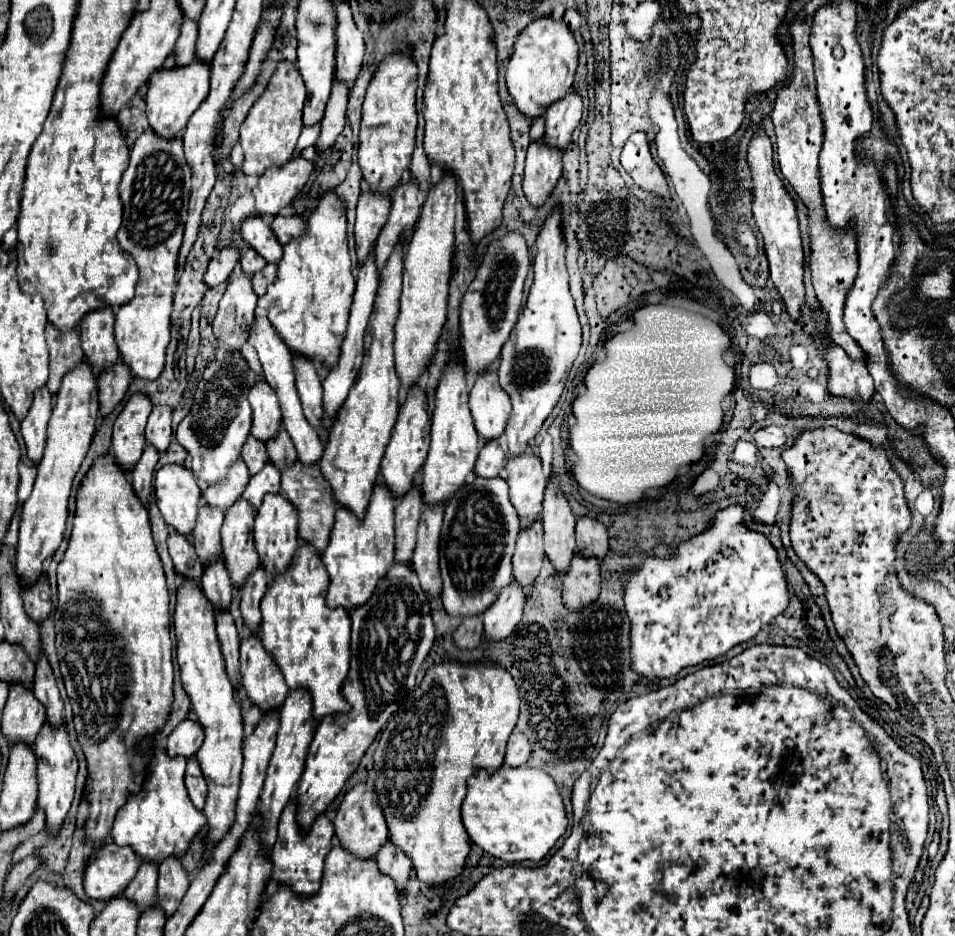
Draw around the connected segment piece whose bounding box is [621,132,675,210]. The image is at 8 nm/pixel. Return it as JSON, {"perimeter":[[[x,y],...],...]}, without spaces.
{"perimeter":[[[635,132],[627,144],[623,146],[621,152],[621,166],[629,172],[629,176],[633,178],[633,182],[637,186],[641,186],[647,192],[655,192],[659,194],[665,204],[675,210],[675,204],[669,198],[669,190],[667,190],[667,182],[665,182],[665,174],[661,172],[661,168],[657,166],[657,162],[653,160],[651,152],[649,152],[649,142],[647,136],[643,132]]]}

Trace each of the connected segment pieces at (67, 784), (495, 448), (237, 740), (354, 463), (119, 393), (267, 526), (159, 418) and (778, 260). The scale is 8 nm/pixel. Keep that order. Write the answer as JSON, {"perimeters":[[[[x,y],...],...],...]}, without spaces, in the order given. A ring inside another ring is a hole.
{"perimeters":[[[[43,724],[35,742],[35,758],[37,758],[37,808],[45,812],[45,830],[57,836],[69,812],[75,790],[75,776],[77,776],[77,758],[69,744],[65,724],[61,726]]],[[[491,440],[487,444],[483,444],[477,464],[475,464],[475,476],[483,476],[483,478],[495,478],[499,476],[499,470],[505,464],[505,452],[501,450],[497,440]]],[[[187,578],[183,580],[183,586],[177,592],[175,636],[177,636],[177,662],[181,670],[181,682],[183,682],[185,692],[191,698],[193,712],[199,724],[203,724],[203,732],[205,732],[203,746],[199,748],[195,758],[203,770],[203,776],[209,788],[207,802],[203,808],[203,814],[207,816],[207,822],[209,822],[207,838],[209,842],[219,842],[229,832],[235,820],[239,774],[241,774],[241,764],[243,764],[243,754],[241,754],[243,720],[241,720],[239,704],[233,694],[233,686],[239,688],[239,682],[241,682],[239,636],[237,636],[237,628],[235,628],[231,614],[229,612],[215,614],[203,590],[199,590],[195,582]],[[215,626],[217,626],[217,632],[215,632]],[[219,642],[221,642],[221,648],[219,648]],[[225,666],[227,666],[227,672],[225,672]]],[[[403,244],[395,246],[387,266],[379,276],[379,292],[375,298],[375,308],[365,334],[365,358],[357,374],[355,384],[349,390],[347,402],[341,408],[329,440],[325,444],[325,454],[319,468],[333,490],[333,500],[337,506],[351,510],[363,520],[373,494],[379,462],[389,444],[393,424],[399,414],[399,376],[393,362],[393,340],[395,340],[395,320],[399,316],[399,292],[401,292],[401,272],[403,272]]],[[[117,362],[111,370],[103,372],[97,378],[99,418],[107,418],[115,410],[115,406],[123,400],[129,382],[131,382],[131,372],[121,362]]],[[[267,494],[265,496],[265,500],[255,516],[253,538],[255,538],[255,550],[261,560],[259,564],[263,564],[263,570],[271,576],[283,574],[289,568],[295,550],[299,548],[297,510],[291,506],[291,502],[287,502],[287,498],[283,498],[281,494]]],[[[167,406],[153,408],[149,422],[147,422],[147,428],[145,428],[147,444],[151,444],[159,452],[159,456],[163,456],[169,448],[171,434],[173,434],[173,430],[171,430],[171,408],[167,408]]],[[[759,132],[749,144],[749,168],[753,176],[755,186],[755,202],[753,202],[753,218],[757,224],[757,230],[763,238],[763,248],[769,260],[771,280],[775,288],[779,290],[787,312],[793,320],[801,318],[801,306],[805,304],[805,286],[803,286],[803,248],[801,248],[801,236],[799,236],[799,224],[797,224],[797,212],[795,202],[789,196],[789,192],[783,188],[783,182],[777,178],[773,168],[773,148],[769,138]]]]}

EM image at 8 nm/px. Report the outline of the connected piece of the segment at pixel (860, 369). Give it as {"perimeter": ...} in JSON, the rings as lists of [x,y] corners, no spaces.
{"perimeter":[[[831,346],[827,348],[825,360],[829,364],[829,392],[839,398],[849,398],[853,402],[861,400],[865,404],[871,402],[875,388],[871,374],[865,362],[851,360],[843,348]]]}

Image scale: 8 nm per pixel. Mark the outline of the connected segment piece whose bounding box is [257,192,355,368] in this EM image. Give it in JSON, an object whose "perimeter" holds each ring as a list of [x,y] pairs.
{"perimeter":[[[325,192],[319,198],[317,206],[313,208],[311,216],[307,218],[305,234],[283,246],[283,258],[277,268],[277,278],[275,282],[269,284],[267,294],[259,298],[257,306],[267,310],[267,318],[271,320],[273,328],[291,350],[315,360],[325,368],[333,368],[339,360],[341,342],[345,338],[353,292],[355,292],[355,278],[351,274],[351,260],[349,260],[349,248],[347,248],[345,204],[335,192]]]}

